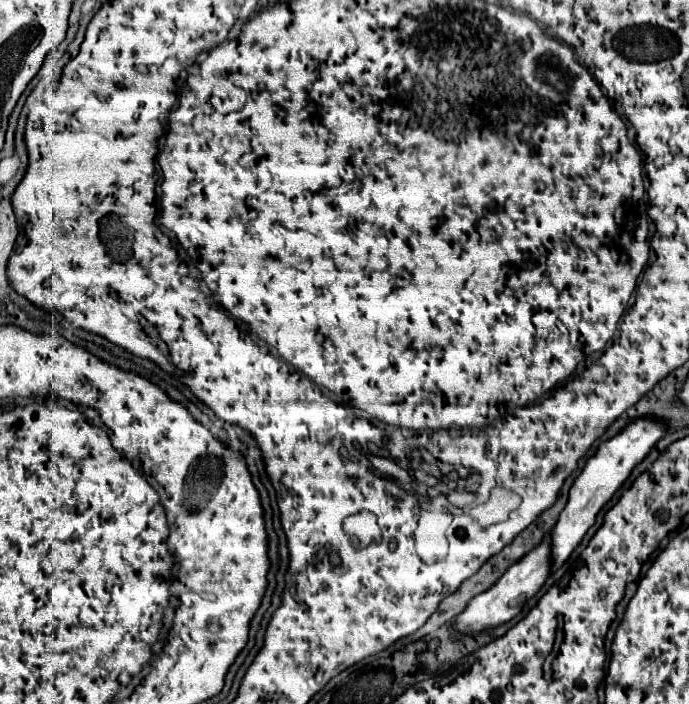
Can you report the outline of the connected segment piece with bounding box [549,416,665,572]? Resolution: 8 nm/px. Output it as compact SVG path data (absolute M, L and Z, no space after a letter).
M641 418L631 422L623 432L619 432L615 438L603 442L593 458L585 464L583 472L577 476L575 484L569 492L569 502L565 510L559 516L559 522L553 526L549 542L551 542L551 572L555 572L577 548L577 544L583 540L587 530L595 524L597 514L601 508L613 498L613 494L619 490L619 486L629 478L631 470L643 462L643 458L649 454L649 450L655 446L655 442L665 434L665 426L657 420Z

